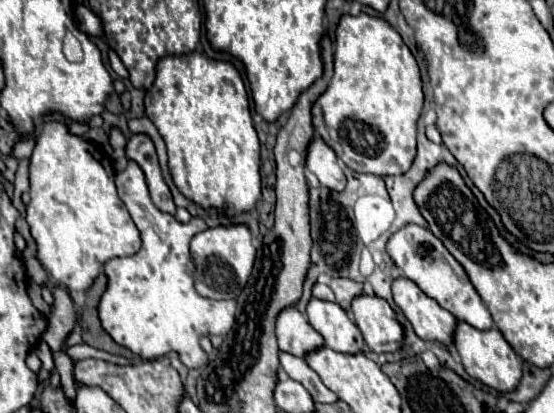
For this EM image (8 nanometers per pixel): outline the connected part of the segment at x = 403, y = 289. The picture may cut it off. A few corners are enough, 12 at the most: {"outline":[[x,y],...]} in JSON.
{"outline":[[408,277],[392,281],[396,305],[422,339],[452,343],[456,317]]}

